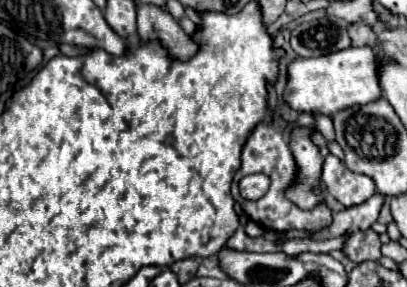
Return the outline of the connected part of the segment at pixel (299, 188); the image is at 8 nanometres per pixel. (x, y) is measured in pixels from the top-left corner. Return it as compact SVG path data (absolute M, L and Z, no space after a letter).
M302 126L292 128L290 148L296 160L296 178L288 186L286 198L302 210L312 210L326 200L320 182L324 158L318 146L310 140L310 130Z

